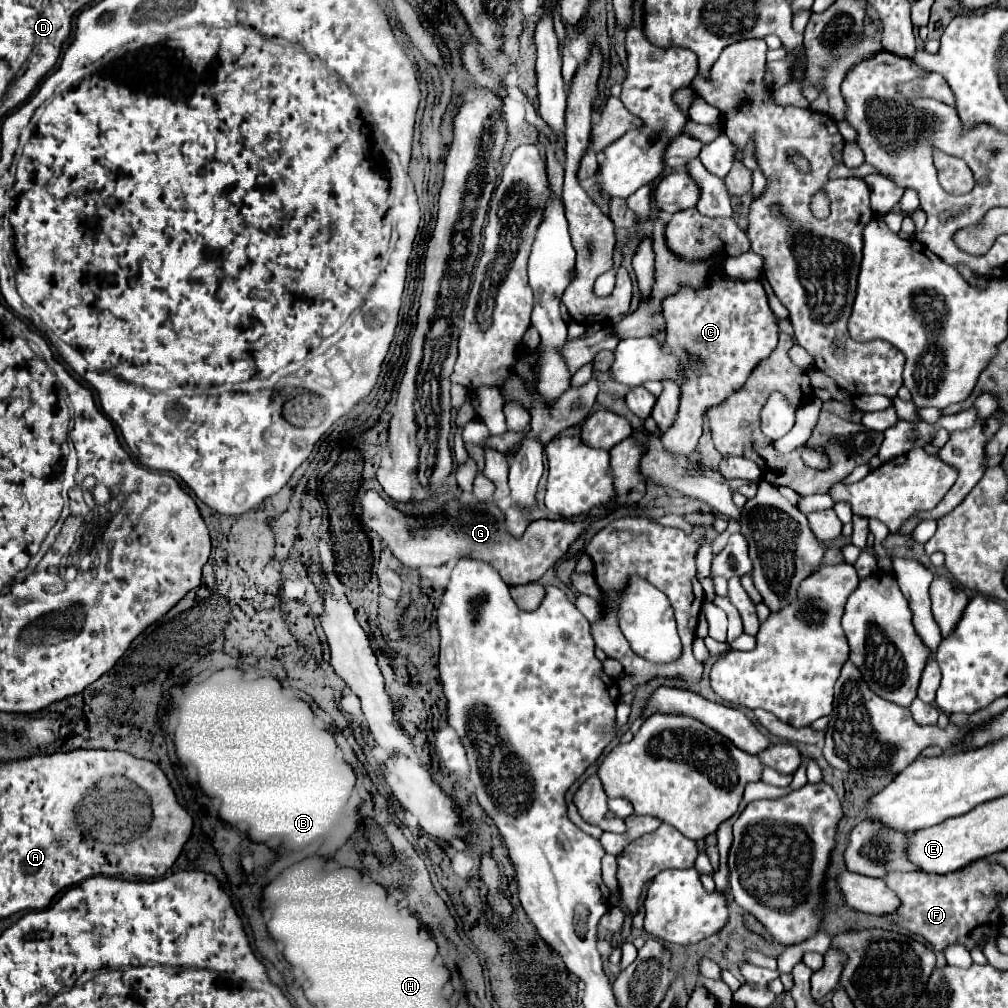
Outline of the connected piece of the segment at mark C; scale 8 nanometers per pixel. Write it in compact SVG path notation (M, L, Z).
M713 274L709 284L701 290L683 288L667 298L663 302L663 314L667 320L667 344L677 350L677 354L689 350L701 362L701 372L681 386L683 394L677 422L661 436L665 450L675 456L689 456L701 438L705 410L721 404L745 384L753 366L765 360L777 346L779 330L759 280L733 282L719 274Z

